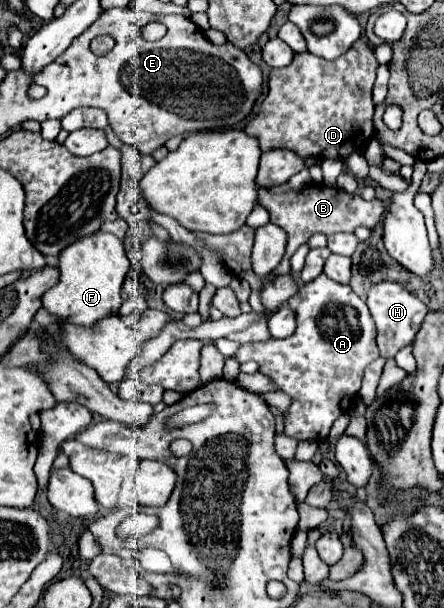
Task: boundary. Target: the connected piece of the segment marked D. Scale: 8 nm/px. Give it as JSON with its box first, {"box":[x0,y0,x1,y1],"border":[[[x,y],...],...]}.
{"box":[245,40,377,162],"border":[[[363,40],[333,62],[309,52],[295,54],[289,66],[269,74],[269,94],[245,132],[259,140],[263,152],[289,148],[301,158],[335,158],[343,162],[351,152],[361,152],[375,134],[371,88],[377,66],[371,48]]]}

